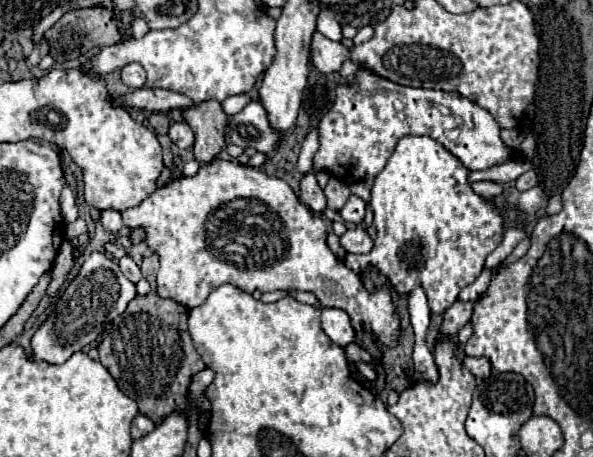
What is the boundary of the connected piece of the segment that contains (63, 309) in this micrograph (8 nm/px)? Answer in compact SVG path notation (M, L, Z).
M92 252L82 264L78 276L64 290L54 312L40 326L32 338L34 360L46 360L50 364L64 364L74 352L84 350L86 344L94 342L104 332L104 322L120 316L128 302L136 296L136 286L122 276L118 262L104 252Z

